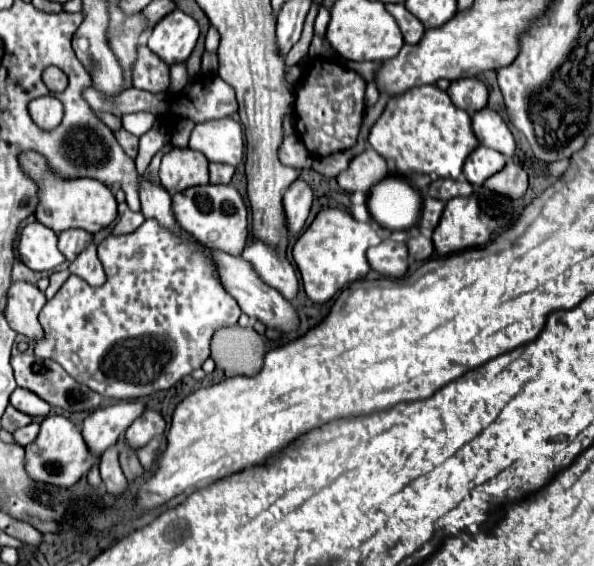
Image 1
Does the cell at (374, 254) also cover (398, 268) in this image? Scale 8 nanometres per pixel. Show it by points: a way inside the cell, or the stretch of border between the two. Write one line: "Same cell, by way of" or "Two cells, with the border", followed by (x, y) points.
Same cell, by way of (380, 266)

